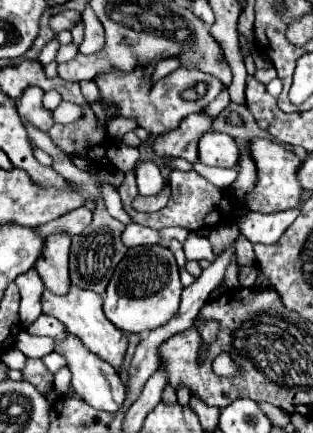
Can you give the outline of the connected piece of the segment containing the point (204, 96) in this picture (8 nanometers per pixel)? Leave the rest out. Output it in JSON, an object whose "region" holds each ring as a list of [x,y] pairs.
{"region":[[[146,67],[136,69],[136,73],[116,73],[116,69],[112,69],[112,73],[100,73],[94,83],[100,89],[100,99],[114,107],[116,115],[136,119],[138,125],[144,127],[150,135],[160,135],[178,127],[186,115],[204,109],[224,89],[218,77],[212,77],[210,73],[200,73],[200,69],[180,67],[158,81],[142,81],[144,71]]]}

